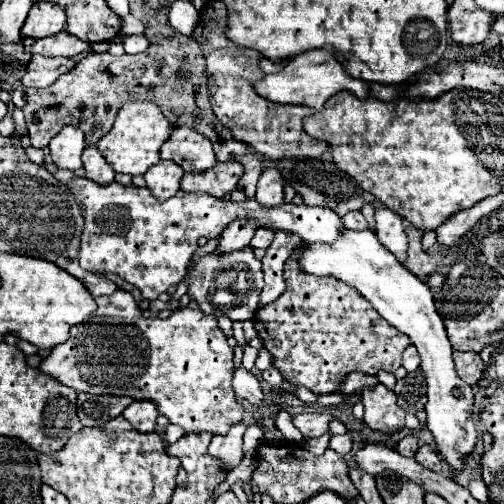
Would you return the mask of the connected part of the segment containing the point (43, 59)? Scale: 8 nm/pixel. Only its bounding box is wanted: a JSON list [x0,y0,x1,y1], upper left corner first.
[21,56,75,88]

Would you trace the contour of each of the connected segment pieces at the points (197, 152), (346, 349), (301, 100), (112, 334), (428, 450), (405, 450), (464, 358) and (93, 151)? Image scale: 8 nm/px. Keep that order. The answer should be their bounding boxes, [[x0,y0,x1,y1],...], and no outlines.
[[159,128,217,172],[255,248,409,394],[253,50,369,110],[39,290,243,434],[415,444,443,472],[395,434,419,456],[455,352,483,386],[83,146,115,184]]

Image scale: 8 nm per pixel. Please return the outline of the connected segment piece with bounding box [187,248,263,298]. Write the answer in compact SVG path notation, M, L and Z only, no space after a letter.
M243 248L239 252L211 252L211 254L203 256L201 260L193 262L187 270L189 298L191 298L191 290L209 290L209 286L215 280L217 272L235 268L237 264L243 264L247 268L251 284L259 290L263 286L261 260L255 258L251 248Z

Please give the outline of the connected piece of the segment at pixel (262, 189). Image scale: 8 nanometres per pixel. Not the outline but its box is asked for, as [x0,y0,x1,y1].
[255,168,283,208]

